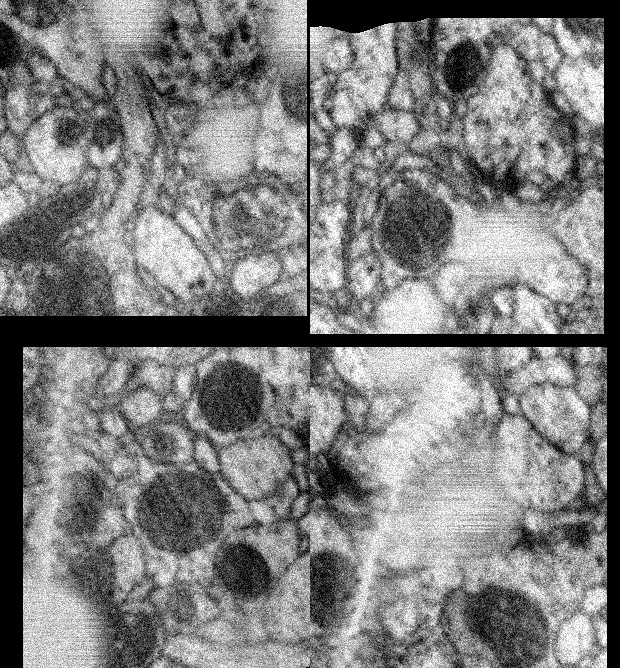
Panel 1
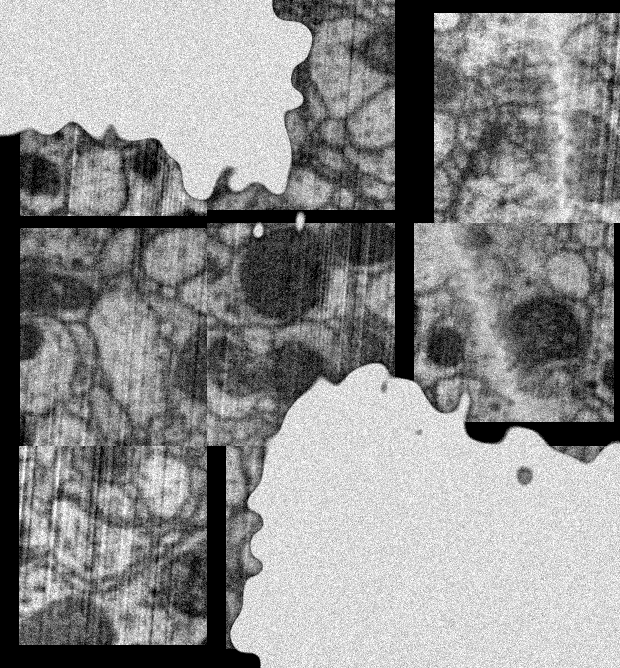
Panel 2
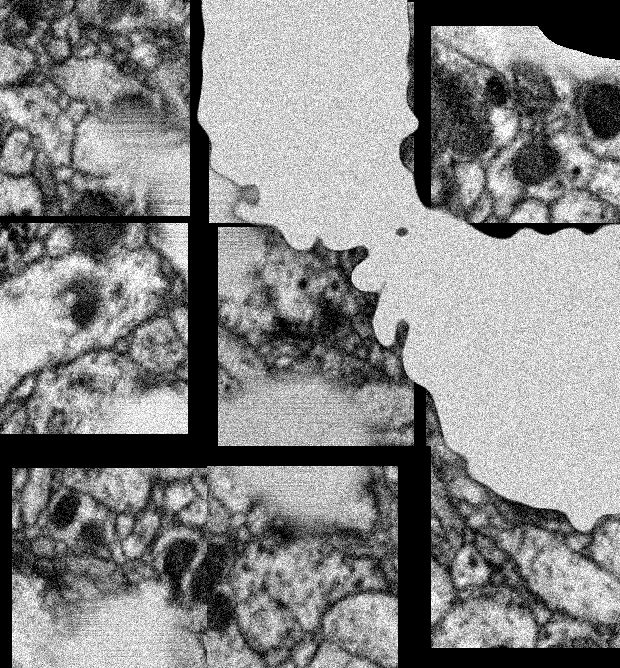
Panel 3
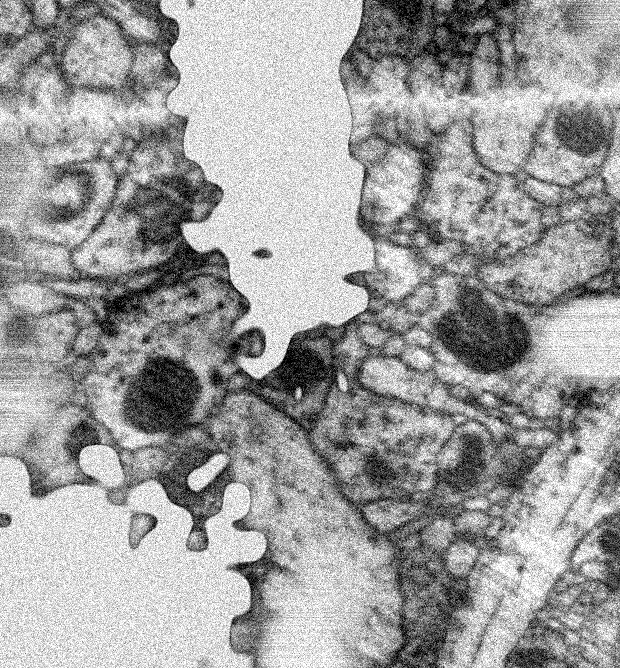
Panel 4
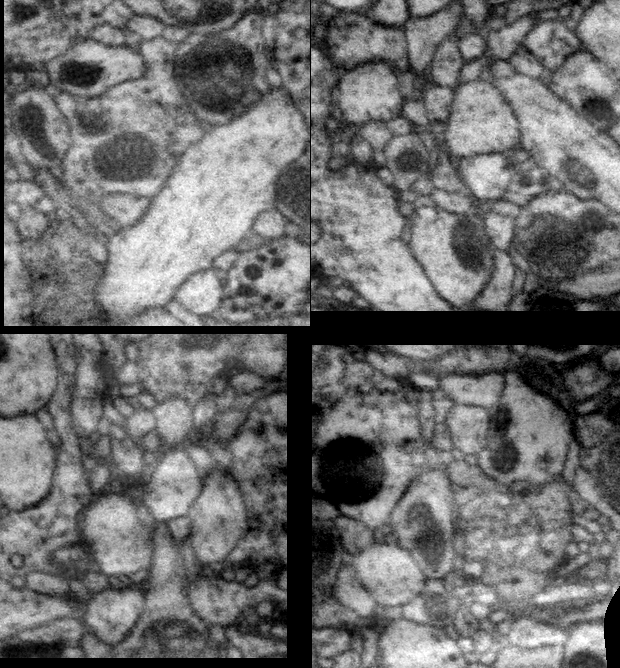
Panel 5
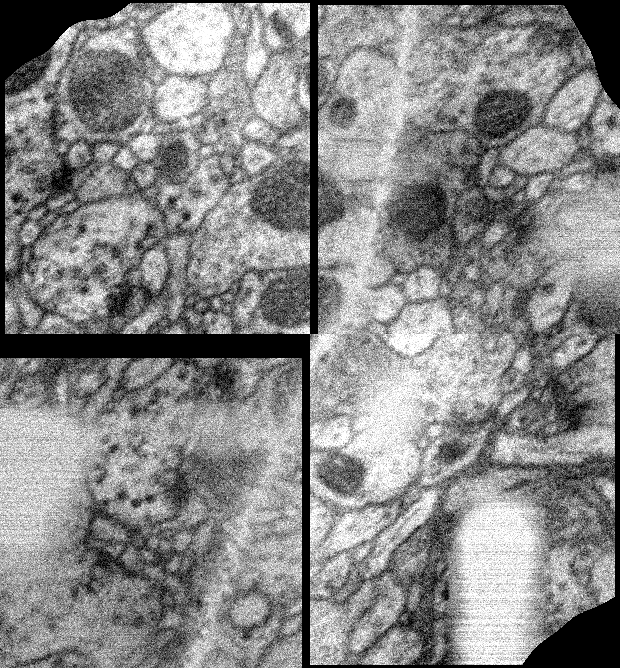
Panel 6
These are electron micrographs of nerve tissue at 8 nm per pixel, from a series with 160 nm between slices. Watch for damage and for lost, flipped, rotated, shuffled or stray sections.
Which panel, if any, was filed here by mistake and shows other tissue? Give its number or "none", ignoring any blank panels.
6

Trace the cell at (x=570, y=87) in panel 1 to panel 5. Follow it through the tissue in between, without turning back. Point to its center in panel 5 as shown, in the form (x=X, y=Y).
(x=17, y=451)

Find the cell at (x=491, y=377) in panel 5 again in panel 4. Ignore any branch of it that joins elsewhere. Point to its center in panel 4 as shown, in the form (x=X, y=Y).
(x=32, y=298)

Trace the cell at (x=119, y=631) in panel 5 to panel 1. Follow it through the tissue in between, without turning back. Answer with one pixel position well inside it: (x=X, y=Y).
(x=421, y=225)

